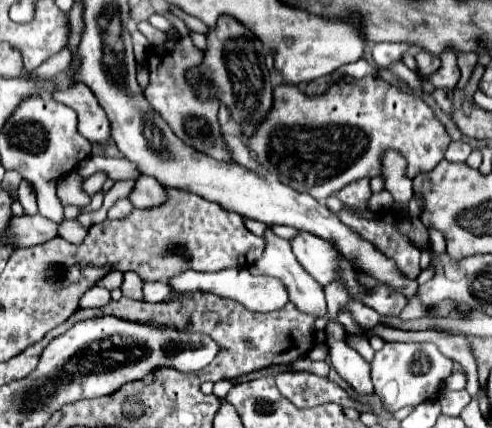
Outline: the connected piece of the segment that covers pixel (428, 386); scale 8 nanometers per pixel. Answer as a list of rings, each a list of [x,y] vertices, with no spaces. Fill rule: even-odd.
[[[386,342],[372,360],[372,382],[374,392],[382,398],[388,412],[396,412],[404,406],[416,406],[426,400],[436,400],[438,386],[452,374],[452,360],[446,358],[434,344],[408,344],[408,342]]]

